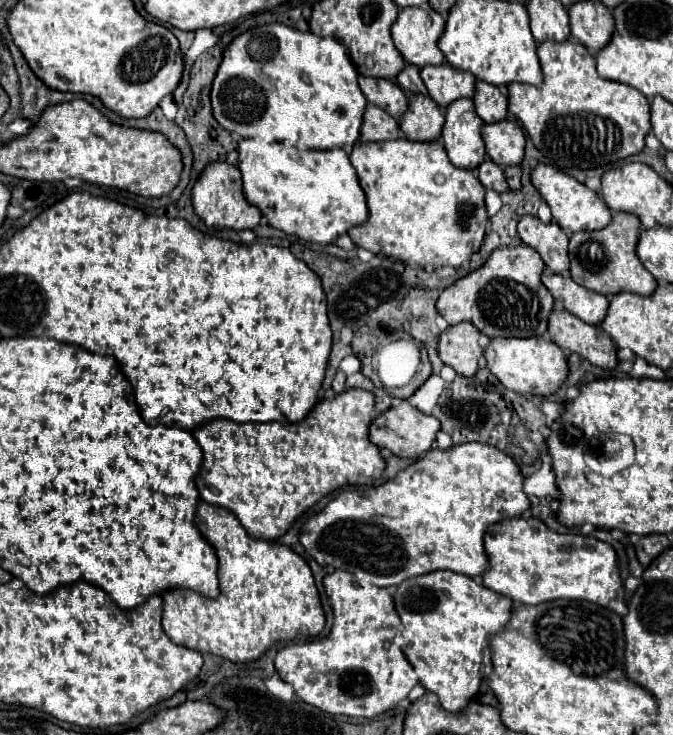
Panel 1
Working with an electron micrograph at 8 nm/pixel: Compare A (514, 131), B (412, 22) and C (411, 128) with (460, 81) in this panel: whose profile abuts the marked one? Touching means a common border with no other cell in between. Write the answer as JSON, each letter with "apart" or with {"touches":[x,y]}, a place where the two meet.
{"A":"apart","B":{"touches":[432,65]},"C":{"touches":[434,102]}}

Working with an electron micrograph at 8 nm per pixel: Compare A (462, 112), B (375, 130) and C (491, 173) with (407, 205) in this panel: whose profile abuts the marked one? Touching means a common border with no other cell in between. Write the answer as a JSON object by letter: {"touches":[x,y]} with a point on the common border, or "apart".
{"A":{"touches":[451,160]},"B":{"touches":[379,141]},"C":{"touches":[479,180]}}

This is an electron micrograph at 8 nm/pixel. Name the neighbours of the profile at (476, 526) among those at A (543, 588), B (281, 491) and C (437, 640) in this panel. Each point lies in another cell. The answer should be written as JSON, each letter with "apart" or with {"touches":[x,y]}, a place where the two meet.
{"A":{"touches":[484,545]},"B":{"touches":[357,486]},"C":{"touches":[438,570]}}

